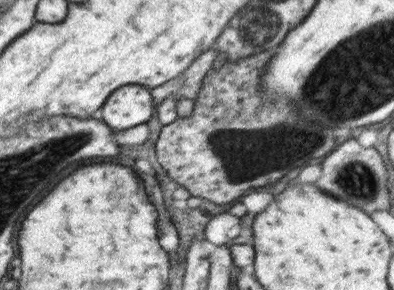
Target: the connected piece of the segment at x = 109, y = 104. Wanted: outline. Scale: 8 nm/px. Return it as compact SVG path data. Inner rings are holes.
M128 84L110 94L102 106L102 120L116 128L128 130L142 122L148 122L152 116L153 98L145 86Z

